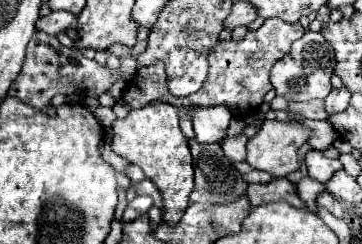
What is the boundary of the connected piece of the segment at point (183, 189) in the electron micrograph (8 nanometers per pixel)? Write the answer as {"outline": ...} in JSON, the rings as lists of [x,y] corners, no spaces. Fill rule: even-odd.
{"outline":[[[156,101],[142,109],[132,109],[126,119],[116,119],[112,125],[112,151],[128,163],[142,167],[162,195],[162,223],[174,227],[188,207],[188,195],[194,187],[194,167],[186,137],[178,127],[178,109],[174,105]]]}

